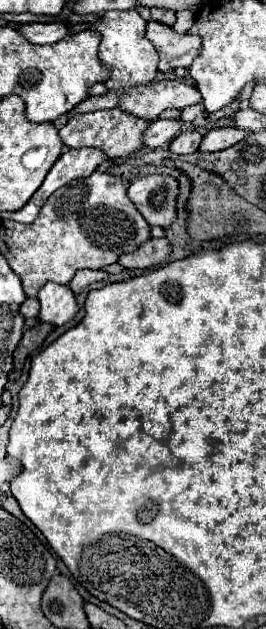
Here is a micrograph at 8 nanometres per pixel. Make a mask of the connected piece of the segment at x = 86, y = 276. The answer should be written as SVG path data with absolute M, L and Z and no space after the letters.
M83 269L83 271L77 271L77 275L71 279L69 287L71 287L71 291L75 291L75 295L79 295L81 289L85 289L93 283L105 281L107 277L109 277L109 273L103 269Z

